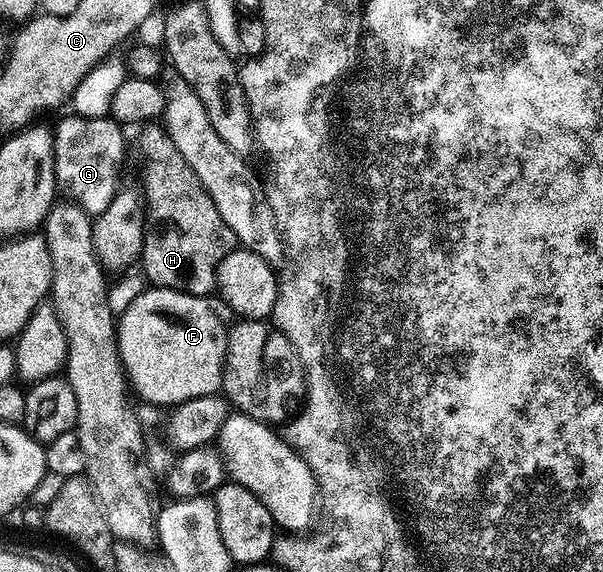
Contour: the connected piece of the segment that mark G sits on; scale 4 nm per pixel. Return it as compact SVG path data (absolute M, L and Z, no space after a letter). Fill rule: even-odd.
M69 113L59 124L54 124L51 144L55 158L55 186L92 217L105 213L115 196L115 163L123 159L123 131L124 128L110 117L87 118L76 113Z

